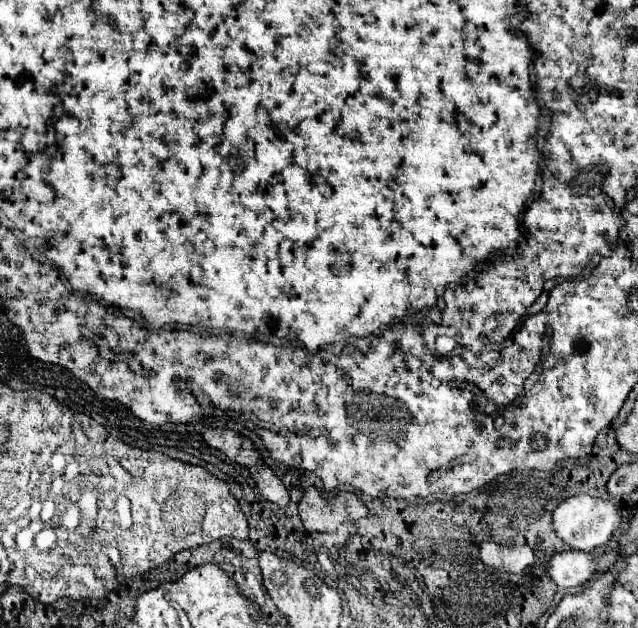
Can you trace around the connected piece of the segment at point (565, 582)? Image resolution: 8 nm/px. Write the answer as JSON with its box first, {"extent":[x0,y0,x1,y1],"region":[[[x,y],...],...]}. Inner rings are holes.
{"extent":[547,551,593,589],"region":[[[585,551],[555,553],[547,565],[547,575],[561,589],[579,587],[593,575],[593,557]]]}

